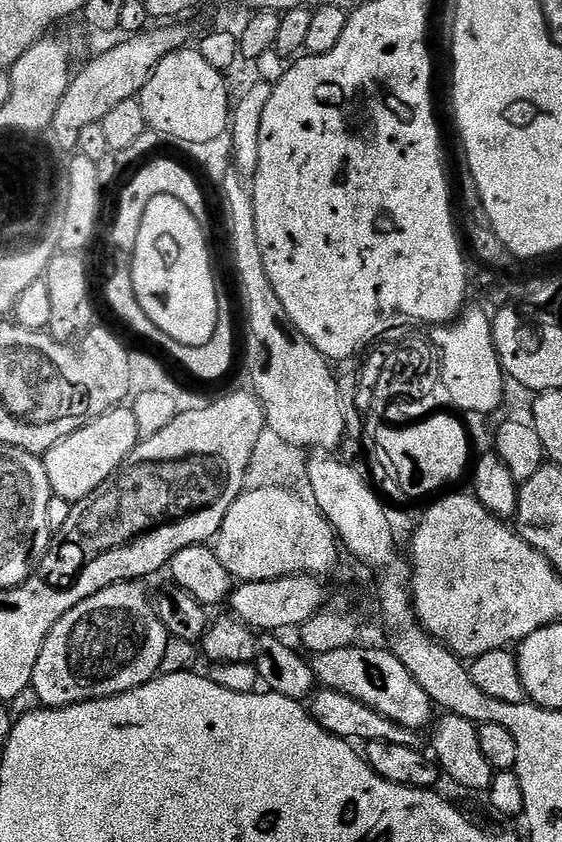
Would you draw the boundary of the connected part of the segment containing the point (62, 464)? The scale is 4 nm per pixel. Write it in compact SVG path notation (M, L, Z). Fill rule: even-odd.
M128 406L112 408L74 434L62 438L62 442L58 442L42 456L46 478L50 478L52 495L69 502L85 500L91 492L98 490L98 486L102 486L102 482L106 482L106 478L118 471L141 439L138 418Z

